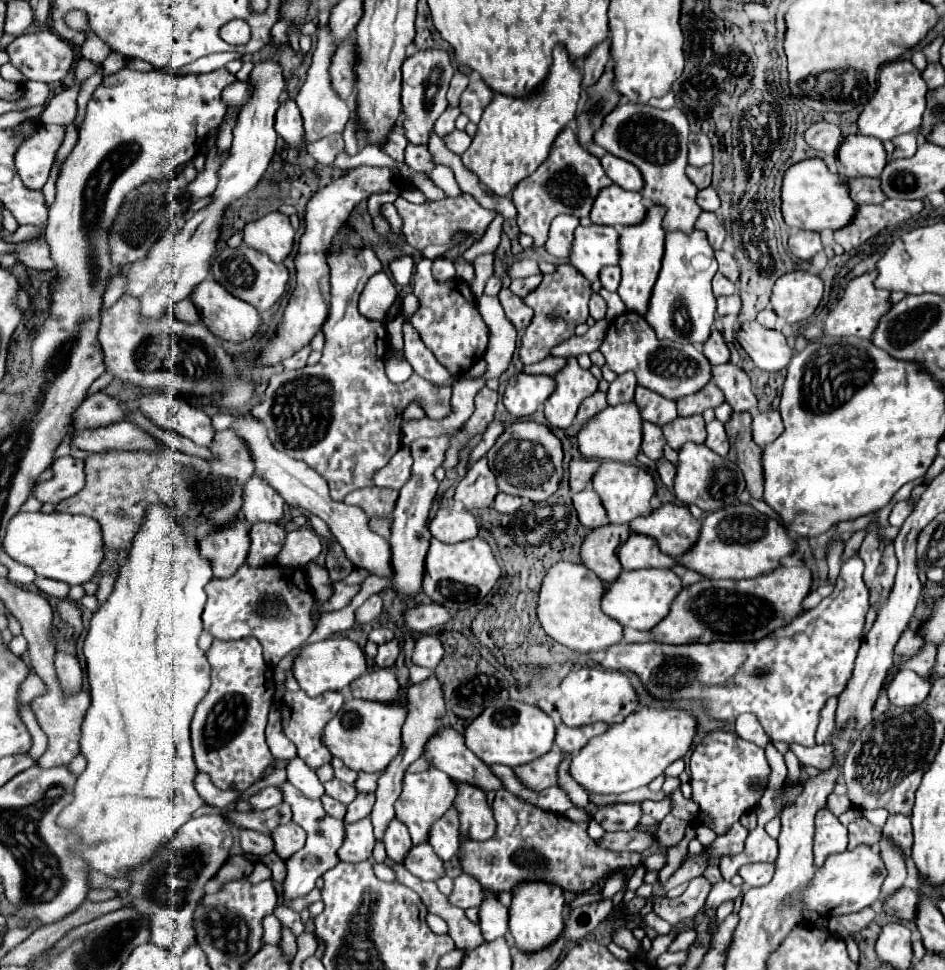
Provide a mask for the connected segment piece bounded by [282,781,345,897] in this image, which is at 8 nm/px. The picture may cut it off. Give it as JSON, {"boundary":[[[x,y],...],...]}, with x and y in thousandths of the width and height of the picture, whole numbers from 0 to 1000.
{"boundary":[[[305,805],[298,809],[298,818],[303,820],[303,826],[309,832],[309,838],[311,838],[309,846],[315,848],[317,853],[322,853],[322,857],[326,861],[324,871],[303,888],[305,902],[303,902],[303,910],[301,910],[301,925],[315,925],[315,923],[324,923],[326,919],[330,919],[334,906],[341,904],[349,894],[353,894],[353,890],[358,890],[358,875],[360,875],[360,869],[364,867],[365,857],[363,845],[347,842],[339,826],[330,826],[326,822],[322,822]]]}

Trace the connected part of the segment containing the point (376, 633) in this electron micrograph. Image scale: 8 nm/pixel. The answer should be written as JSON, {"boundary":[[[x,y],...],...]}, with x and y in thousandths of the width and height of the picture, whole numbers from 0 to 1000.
{"boundary":[[[398,646],[398,648],[392,651],[389,659],[396,661],[398,665],[404,665],[404,663],[411,663],[413,659],[417,659],[417,651],[411,648],[411,646]]]}

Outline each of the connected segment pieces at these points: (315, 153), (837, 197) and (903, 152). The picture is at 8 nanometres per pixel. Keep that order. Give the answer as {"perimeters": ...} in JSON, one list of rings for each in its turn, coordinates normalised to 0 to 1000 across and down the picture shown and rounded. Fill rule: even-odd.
{"perimeters":[[[[341,141],[326,149],[326,158],[341,170],[351,170],[358,158],[364,156],[364,143],[362,141]]],[[[866,162],[851,164],[840,168],[828,185],[828,224],[834,234],[842,236],[857,236],[857,238],[885,238],[887,234],[893,234],[899,230],[906,209],[897,201],[897,191],[893,182],[887,178],[878,178],[874,168]]],[[[963,137],[963,139],[950,139],[950,143],[944,143],[948,156],[944,158],[946,164],[952,164],[952,162],[963,162],[969,158],[969,137]]]]}

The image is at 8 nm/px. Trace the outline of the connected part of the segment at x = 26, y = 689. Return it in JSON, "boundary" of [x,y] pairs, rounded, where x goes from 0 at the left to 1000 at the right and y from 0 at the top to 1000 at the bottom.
{"boundary":[[[32,694],[28,698],[28,702],[21,706],[21,712],[19,712],[19,733],[23,733],[25,727],[30,727],[44,712],[47,712],[47,704],[40,700],[38,694]]]}

